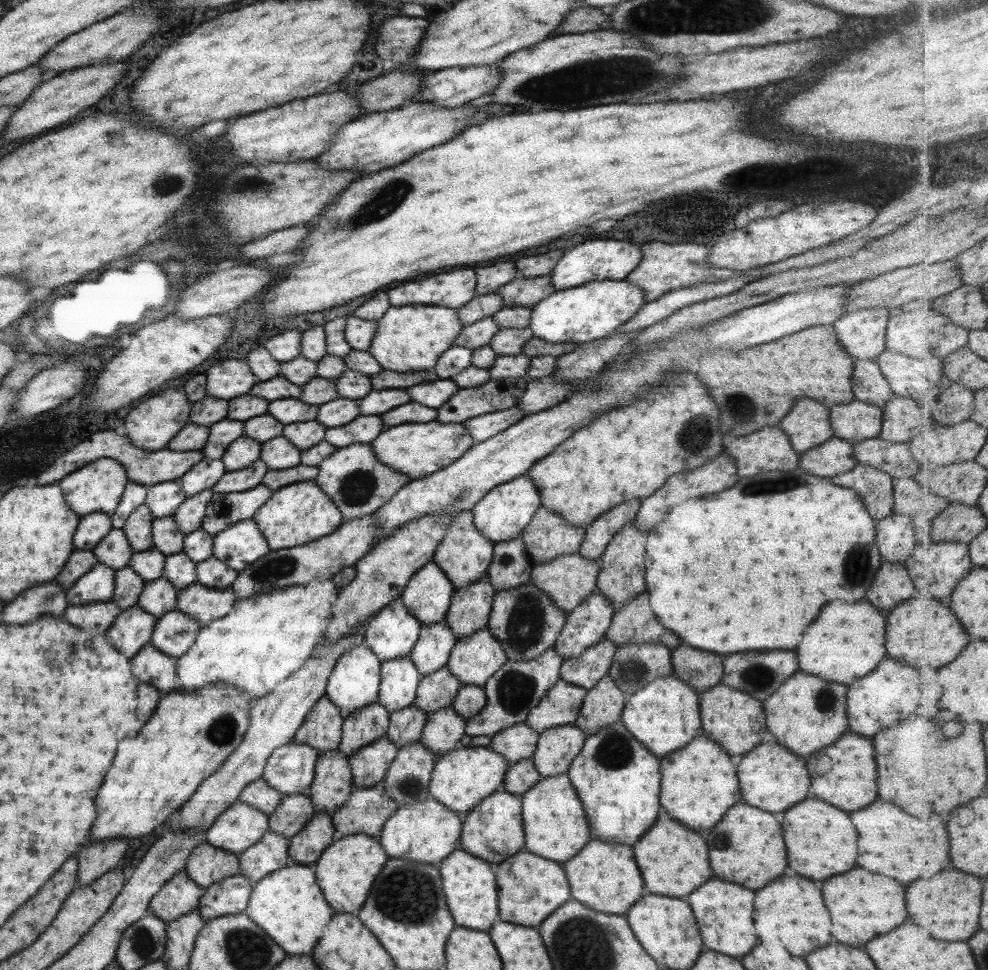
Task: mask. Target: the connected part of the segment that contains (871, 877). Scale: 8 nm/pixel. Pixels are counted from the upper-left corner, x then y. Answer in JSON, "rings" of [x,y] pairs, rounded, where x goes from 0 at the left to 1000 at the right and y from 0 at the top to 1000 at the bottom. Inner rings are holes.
{"rings":[[[873,895],[859,897],[851,903],[841,903],[833,909],[833,932],[841,944],[841,965],[851,973],[861,973],[873,979],[873,973],[888,963],[896,963],[916,951],[914,913],[906,907],[890,901],[882,901]]]}

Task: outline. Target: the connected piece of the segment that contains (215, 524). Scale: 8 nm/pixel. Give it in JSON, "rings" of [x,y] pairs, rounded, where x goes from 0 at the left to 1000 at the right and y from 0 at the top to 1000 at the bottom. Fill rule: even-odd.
{"rings":[[[262,500],[246,507],[216,508],[211,515],[202,544],[216,553],[233,540],[256,534],[275,505]]]}

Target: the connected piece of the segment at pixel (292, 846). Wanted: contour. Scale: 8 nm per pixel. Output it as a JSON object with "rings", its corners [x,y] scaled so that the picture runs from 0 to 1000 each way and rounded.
{"rings":[[[331,836],[318,838],[314,847],[291,866],[290,882],[294,890],[317,893],[327,875],[341,862],[335,843]]]}

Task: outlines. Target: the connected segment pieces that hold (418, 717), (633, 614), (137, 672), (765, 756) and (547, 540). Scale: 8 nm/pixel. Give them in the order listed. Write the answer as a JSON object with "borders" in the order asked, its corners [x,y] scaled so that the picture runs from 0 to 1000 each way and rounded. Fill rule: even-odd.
{"borders":[[[[420,728],[398,733],[390,759],[402,771],[424,764],[433,737]]],[[[654,610],[631,622],[618,637],[611,658],[622,663],[623,667],[639,663],[669,663],[677,670],[687,666],[687,658],[681,652],[675,652],[663,639],[659,631]]],[[[150,662],[132,679],[133,693],[141,703],[149,703],[163,715],[171,715],[178,710],[178,679],[161,672]]],[[[772,765],[754,777],[746,790],[746,802],[752,827],[780,839],[793,837],[811,827],[819,812],[819,798],[815,788],[786,765]]],[[[547,522],[529,543],[526,554],[540,584],[584,570],[591,554],[591,544],[582,543],[564,529]]]]}

